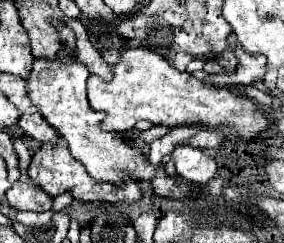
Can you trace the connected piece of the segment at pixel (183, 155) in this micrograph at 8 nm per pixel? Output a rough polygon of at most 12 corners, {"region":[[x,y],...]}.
{"region":[[176,146],[176,172],[206,184],[218,168],[212,156]]}

